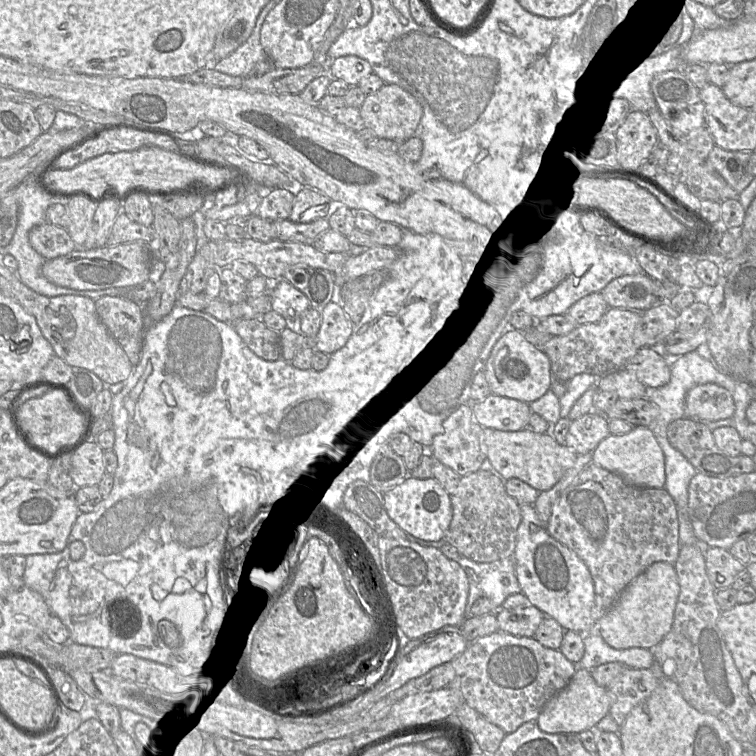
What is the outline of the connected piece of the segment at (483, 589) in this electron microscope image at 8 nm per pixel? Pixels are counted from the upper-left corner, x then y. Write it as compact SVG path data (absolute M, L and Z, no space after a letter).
M460 555L456 562L465 571L468 579L465 619L470 616L471 606L478 598L488 598L492 613L496 613L508 596L521 592L513 557L480 563Z

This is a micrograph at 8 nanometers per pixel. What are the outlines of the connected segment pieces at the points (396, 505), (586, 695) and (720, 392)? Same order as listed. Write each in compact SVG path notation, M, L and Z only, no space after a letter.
M407 477L383 495L388 516L405 532L425 541L439 541L444 538L452 520L450 495L433 477L417 479Z
M577 669L567 686L545 704L536 723L543 732L548 734L579 734L594 728L609 714L611 705L612 694L607 688L599 686L589 670Z
M715 383L693 386L685 397L685 417L718 421L731 418L735 404L731 393Z

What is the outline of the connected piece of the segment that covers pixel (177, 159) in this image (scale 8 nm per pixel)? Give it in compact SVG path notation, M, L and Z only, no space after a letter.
M144 146L133 151L104 153L71 169L48 169L40 176L40 181L57 191L68 192L73 189L84 189L98 196L110 188L124 191L130 187L144 186L153 190L169 190L198 183L217 186L230 177L231 173L228 170L202 165L188 159L185 155L159 147Z

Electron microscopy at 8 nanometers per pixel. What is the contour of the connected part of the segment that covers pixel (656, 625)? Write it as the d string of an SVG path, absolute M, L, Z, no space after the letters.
M653 563L621 592L615 604L599 620L598 634L614 649L653 649L672 628L679 592L674 564Z

